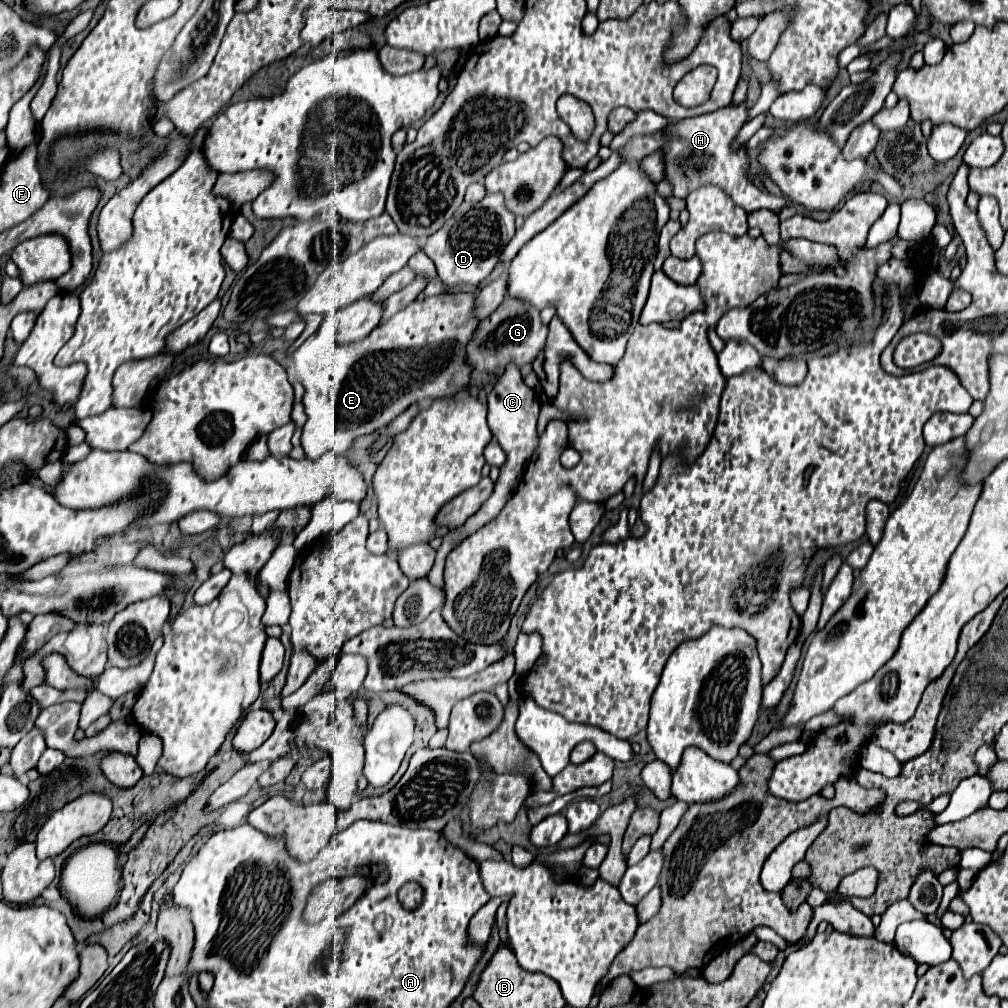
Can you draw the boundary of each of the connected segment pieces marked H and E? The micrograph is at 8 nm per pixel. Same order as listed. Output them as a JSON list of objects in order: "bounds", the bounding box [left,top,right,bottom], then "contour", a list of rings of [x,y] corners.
[{"bounds":[660,100,786,212],"contour":[[[744,100],[742,104],[728,104],[710,114],[700,114],[700,116],[668,122],[668,126],[660,130],[668,138],[666,146],[662,148],[664,178],[672,184],[672,194],[676,198],[686,198],[692,190],[714,184],[714,186],[720,186],[734,200],[734,204],[744,208],[746,212],[752,212],[758,208],[770,208],[778,212],[786,206],[782,198],[762,192],[748,178],[750,158],[748,158],[746,146],[740,146],[740,148],[732,146],[740,128],[748,122],[748,112],[750,108],[746,106],[746,100]]]},{"bounds":[296,292,478,460],"contour":[[[470,292],[438,294],[414,300],[400,312],[400,316],[392,318],[388,324],[380,324],[364,340],[336,346],[334,350],[312,356],[306,364],[300,364],[296,374],[306,390],[302,398],[304,412],[308,416],[302,428],[302,448],[306,456],[314,460],[328,450],[344,454],[356,436],[384,428],[410,404],[424,398],[448,396],[448,392],[452,392],[452,376],[456,376],[456,384],[464,384],[464,376],[468,376],[468,368],[464,368],[464,348],[468,344],[468,336],[472,336],[478,324],[472,316],[472,306],[474,294]]]}]

